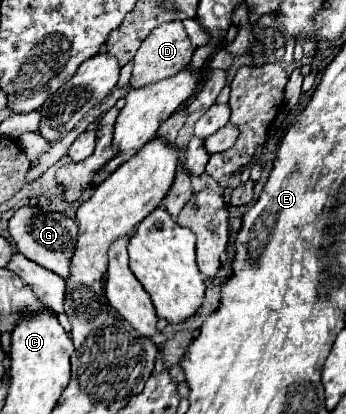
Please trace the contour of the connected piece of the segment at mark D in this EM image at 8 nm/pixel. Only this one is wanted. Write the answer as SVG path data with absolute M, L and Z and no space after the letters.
M173 20L173 22L161 24L159 28L155 28L151 32L151 36L147 36L147 40L143 40L141 48L135 54L131 86L141 88L141 86L147 86L147 84L153 84L157 80L163 80L163 78L169 78L169 76L177 74L179 70L183 70L191 62L193 52L195 52L195 48L191 46L191 40L185 32L183 22Z

